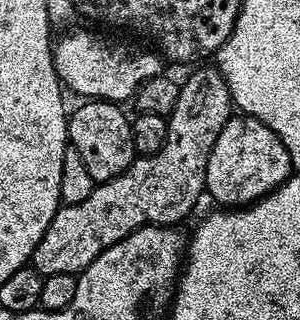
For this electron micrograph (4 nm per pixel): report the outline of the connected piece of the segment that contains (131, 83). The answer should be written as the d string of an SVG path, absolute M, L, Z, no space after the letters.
M73 28L54 45L52 62L65 90L73 89L80 99L95 99L113 103L131 102L145 81L161 76L165 62L155 52L143 53L128 45L111 45L84 29Z

